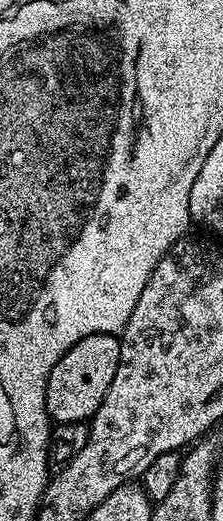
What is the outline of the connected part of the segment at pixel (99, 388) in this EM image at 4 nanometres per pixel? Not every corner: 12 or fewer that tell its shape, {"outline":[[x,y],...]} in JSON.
{"outline":[[83,337],[51,369],[50,420],[92,420],[121,340]]}

